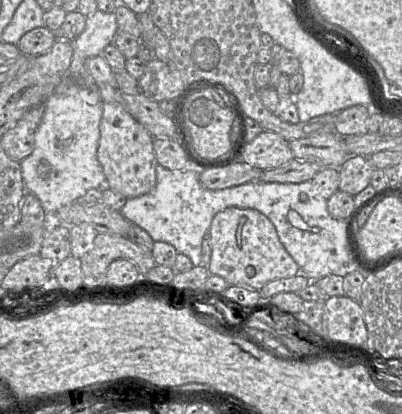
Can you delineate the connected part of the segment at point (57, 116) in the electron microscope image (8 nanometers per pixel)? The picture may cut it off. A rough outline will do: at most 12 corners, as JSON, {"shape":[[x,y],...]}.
{"shape":[[51,94],[20,162],[26,192],[54,219],[106,177],[103,101]]}

